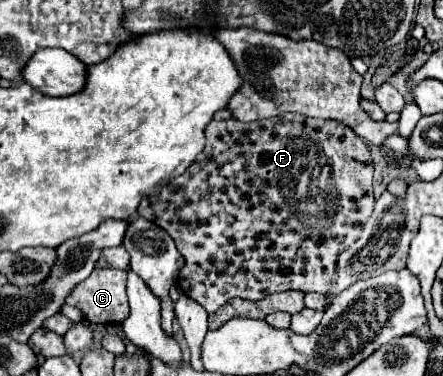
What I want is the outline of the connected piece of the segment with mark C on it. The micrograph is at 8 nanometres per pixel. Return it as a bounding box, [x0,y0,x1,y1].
[67,269,129,323]

